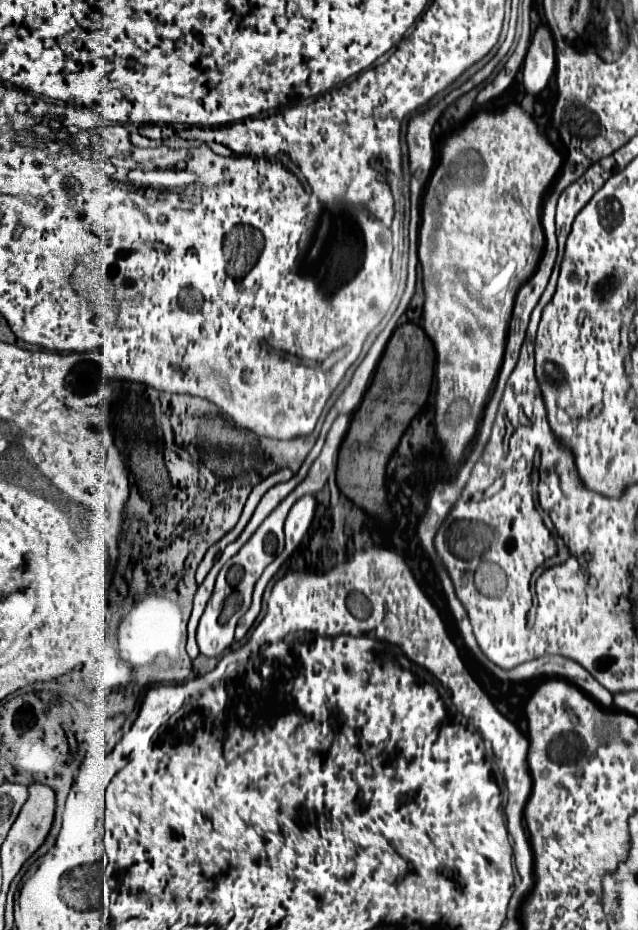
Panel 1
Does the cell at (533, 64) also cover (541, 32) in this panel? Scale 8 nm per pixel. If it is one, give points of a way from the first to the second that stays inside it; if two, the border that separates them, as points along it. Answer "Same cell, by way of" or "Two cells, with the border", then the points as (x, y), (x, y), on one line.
Same cell, by way of (535, 49)

